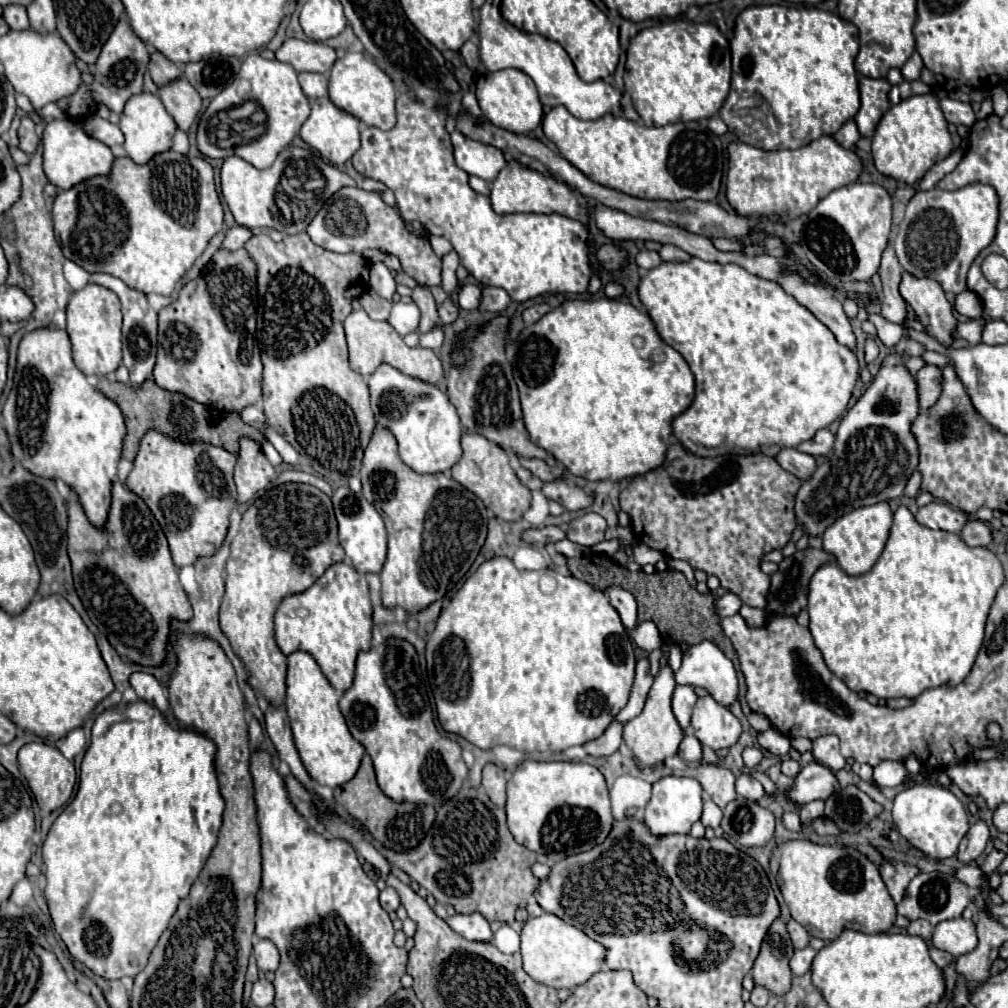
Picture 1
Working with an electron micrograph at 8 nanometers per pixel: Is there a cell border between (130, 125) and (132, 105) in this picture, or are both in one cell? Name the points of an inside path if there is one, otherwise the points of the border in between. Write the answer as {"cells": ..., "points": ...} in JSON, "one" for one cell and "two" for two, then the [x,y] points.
{"cells":"one","points":[[132,124]]}

